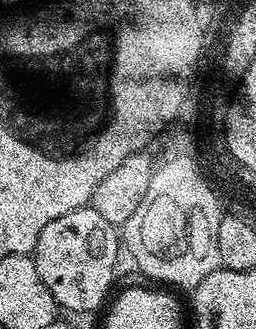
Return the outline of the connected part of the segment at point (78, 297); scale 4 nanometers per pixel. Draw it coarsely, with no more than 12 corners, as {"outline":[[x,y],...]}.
{"outline":[[88,206],[53,218],[33,255],[64,313],[112,295],[121,236]]}

